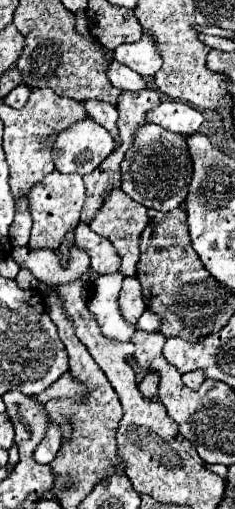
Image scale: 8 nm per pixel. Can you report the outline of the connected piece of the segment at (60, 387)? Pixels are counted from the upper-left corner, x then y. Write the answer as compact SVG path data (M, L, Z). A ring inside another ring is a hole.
M67 371L59 381L55 381L49 389L45 389L39 395L33 395L31 399L41 401L41 405L45 405L49 399L73 399L73 401L83 401L83 393L87 393L87 387L79 385L79 381L75 381L71 377L71 371Z

